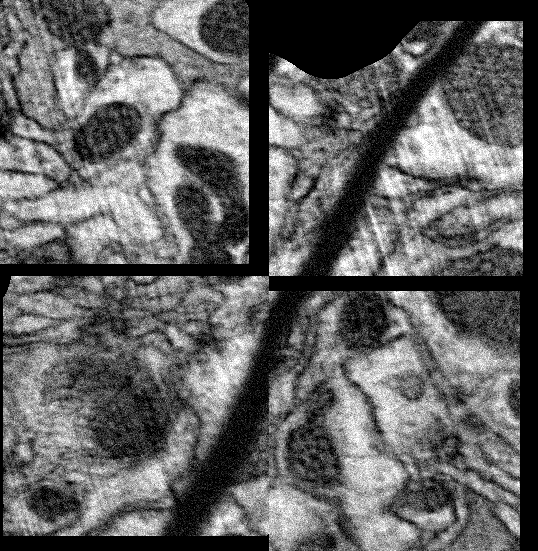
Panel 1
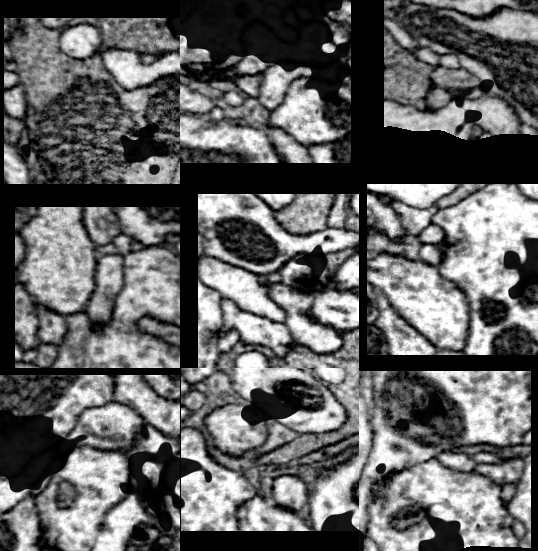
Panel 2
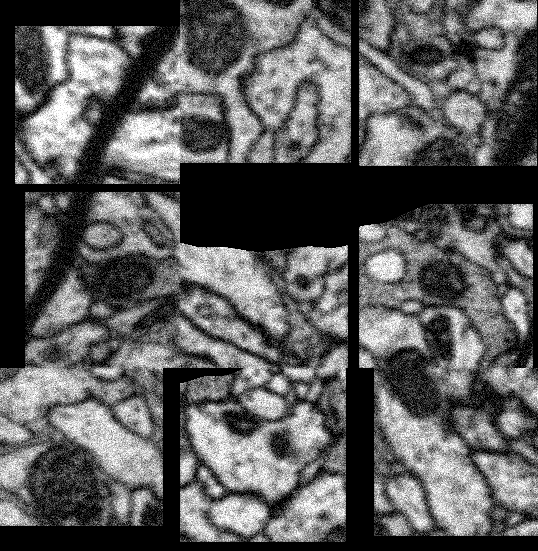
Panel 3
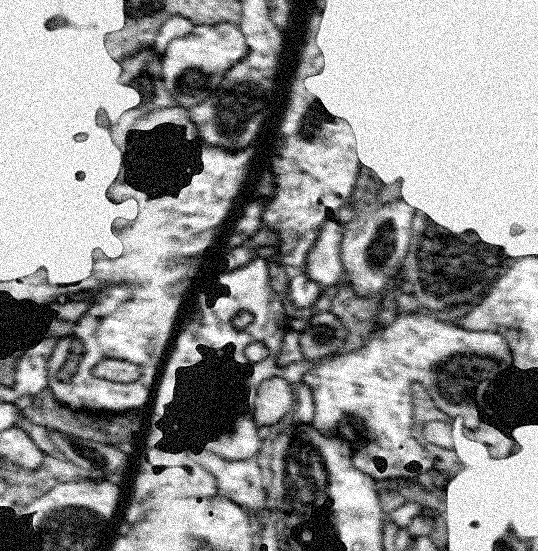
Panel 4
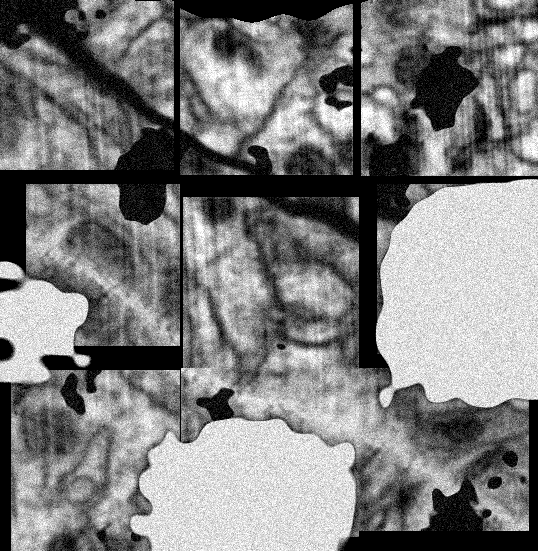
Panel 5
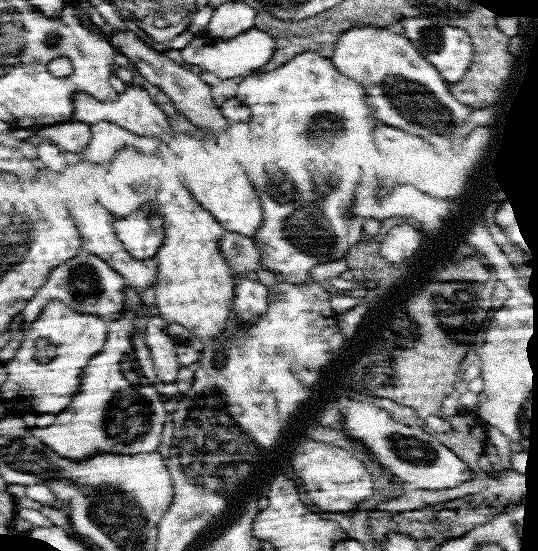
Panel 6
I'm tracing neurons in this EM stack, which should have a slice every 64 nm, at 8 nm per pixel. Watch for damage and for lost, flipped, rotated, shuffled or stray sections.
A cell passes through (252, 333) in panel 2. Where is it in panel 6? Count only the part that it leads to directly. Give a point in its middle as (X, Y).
(431, 213)

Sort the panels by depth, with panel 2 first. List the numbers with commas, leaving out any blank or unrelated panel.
2, 6, 1, 3, 5, 4

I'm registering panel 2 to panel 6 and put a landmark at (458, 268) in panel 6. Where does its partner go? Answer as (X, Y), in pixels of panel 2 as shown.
(179, 77)

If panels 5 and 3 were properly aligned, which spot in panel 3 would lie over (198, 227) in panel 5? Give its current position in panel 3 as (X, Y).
(404, 422)

